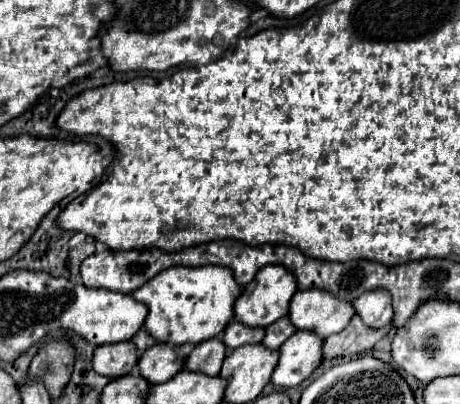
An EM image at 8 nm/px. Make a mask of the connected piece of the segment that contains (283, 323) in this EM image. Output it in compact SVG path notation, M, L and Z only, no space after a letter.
M281 317L281 319L275 321L273 325L265 327L265 337L263 337L261 345L267 347L267 349L275 349L275 351L277 351L277 349L281 347L281 343L283 343L287 337L291 337L293 333L295 333L295 329L291 327L289 317Z

